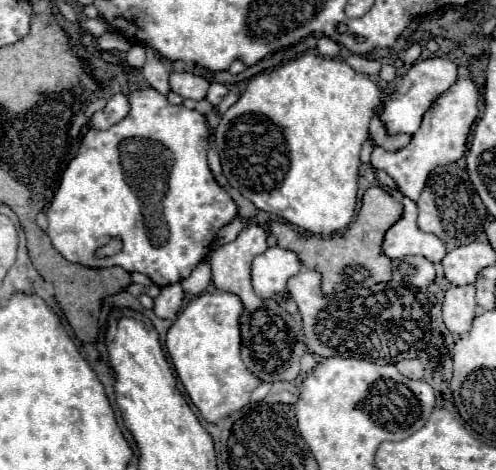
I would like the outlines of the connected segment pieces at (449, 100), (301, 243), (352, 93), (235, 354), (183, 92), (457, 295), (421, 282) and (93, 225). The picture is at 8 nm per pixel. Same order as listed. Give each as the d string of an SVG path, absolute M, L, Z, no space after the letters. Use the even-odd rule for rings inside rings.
M459 75L459 79L443 95L439 95L439 99L435 99L435 103L423 115L421 127L413 135L411 143L397 153L389 153L381 147L373 149L371 165L375 169L383 169L395 181L397 191L401 195L417 201L431 169L435 169L437 165L455 163L457 159L461 159L465 155L467 135L471 131L473 121L477 119L477 113L479 113L477 103L479 103L479 91L477 91L475 83L469 77Z
M369 187L363 193L361 209L357 219L349 229L343 231L343 237L315 237L315 235L301 235L295 227L283 221L269 221L271 233L277 239L277 245L289 251L295 251L301 265L305 269L313 269L321 273L321 289L323 293L335 293L349 287L371 287L375 283L385 283L391 279L391 259L387 259L381 251L381 241L385 231L401 217L403 207L397 199L385 193L381 187Z
M301 55L287 65L253 77L235 105L221 117L215 131L223 175L231 187L253 201L261 211L275 213L289 223L315 235L329 235L345 229L355 215L359 151L367 141L373 107L381 101L379 87L345 61L323 55Z
M205 293L189 301L181 315L173 321L167 331L167 351L175 365L177 377L183 383L189 399L199 409L199 413L209 421L219 419L243 409L249 403L251 391L261 383L253 377L241 361L241 331L239 315L243 303L233 293Z
M171 73L169 85L173 93L179 93L183 99L195 99L195 101L205 99L209 89L209 81L193 73Z
M449 287L443 299L443 323L453 335L467 335L475 317L475 287Z
M407 255L393 261L393 269L403 275L403 279L415 287L427 287L435 279L433 263L421 255Z
M145 87L145 89L139 89L139 91L133 91L129 93L129 113L127 117L123 117L119 123L115 123L113 127L105 129L105 131L97 131L97 129L89 129L85 133L85 137L81 139L81 145L79 145L79 151L77 155L69 161L63 177L61 177L61 183L59 183L59 189L47 209L47 219L49 219L49 227L47 227L47 235L53 243L53 247L69 261L73 263L79 263L79 265L85 265L85 267L111 267L111 265L119 265L123 267L125 271L133 273L133 271L139 271L143 275L147 275L155 285L159 287L165 287L165 285L171 285L171 283L179 283L183 281L185 277L191 275L191 271L207 257L207 253L211 251L213 247L213 241L215 241L215 235L221 227L225 227L227 223L231 223L235 217L237 217L237 205L235 201L229 197L229 193L215 181L209 165L207 165L207 149L209 149L209 125L207 125L207 119L199 113L199 111L191 111L191 109L185 109L183 105L171 105L165 95L161 95L159 91L151 89L151 87ZM111 237L121 237L123 241L123 249L119 253L115 253L113 257L103 257L103 259L97 259L95 257L95 251L103 245L107 245L111 241Z

